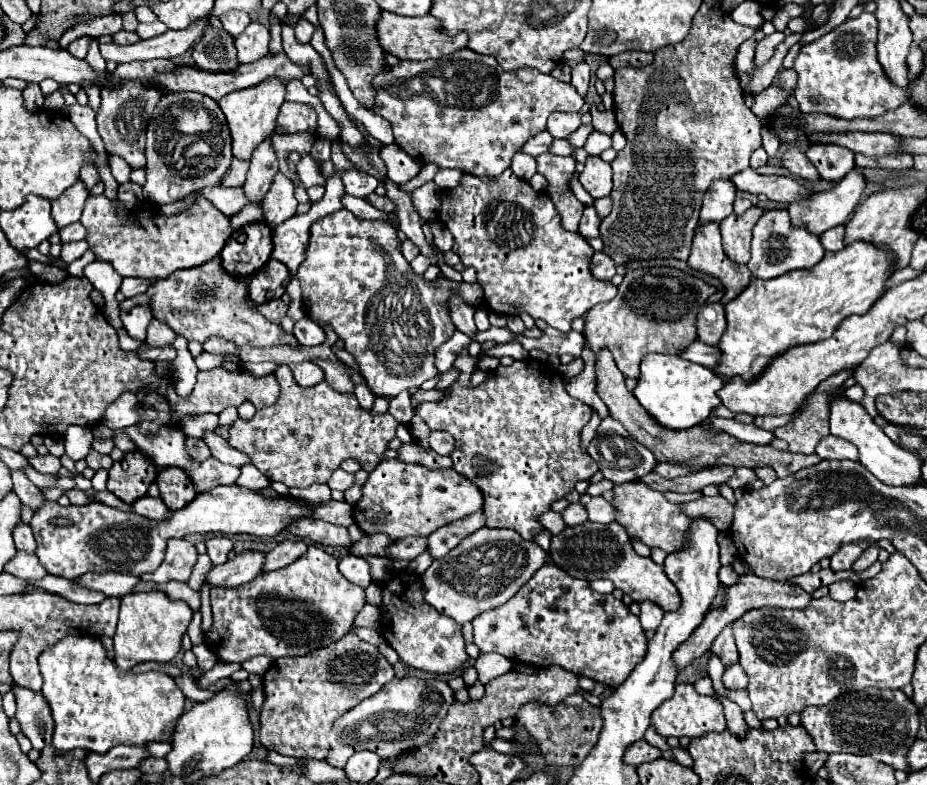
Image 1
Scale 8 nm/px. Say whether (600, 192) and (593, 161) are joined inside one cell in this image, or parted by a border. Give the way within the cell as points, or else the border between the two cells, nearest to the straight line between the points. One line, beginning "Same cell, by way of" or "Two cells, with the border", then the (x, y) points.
Same cell, by way of (601, 176)

